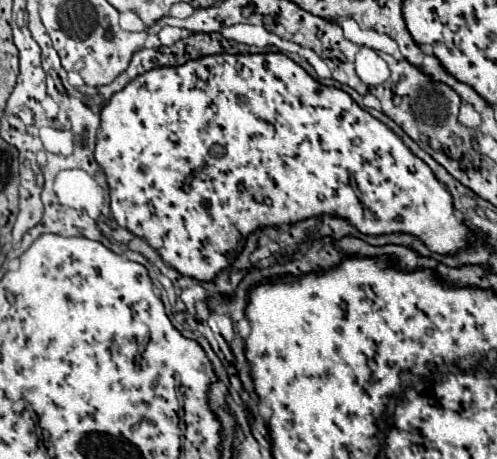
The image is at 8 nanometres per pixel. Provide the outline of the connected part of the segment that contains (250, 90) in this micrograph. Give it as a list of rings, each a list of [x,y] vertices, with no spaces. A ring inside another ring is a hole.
[[[212,54],[196,60],[188,60],[182,66],[164,66],[148,70],[136,76],[126,88],[116,92],[102,110],[102,124],[96,138],[96,162],[102,166],[108,188],[110,188],[110,210],[114,220],[130,230],[134,236],[146,238],[152,248],[158,250],[162,260],[176,268],[184,276],[196,280],[212,280],[220,270],[230,266],[244,246],[244,238],[260,226],[282,226],[294,224],[316,214],[336,214],[348,218],[362,234],[388,234],[388,232],[410,232],[424,240],[424,244],[438,254],[454,254],[476,236],[468,226],[454,216],[452,196],[442,186],[432,170],[414,156],[408,146],[380,120],[362,110],[344,90],[334,86],[322,86],[306,70],[302,70],[288,56],[274,54]]]

